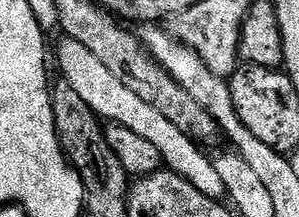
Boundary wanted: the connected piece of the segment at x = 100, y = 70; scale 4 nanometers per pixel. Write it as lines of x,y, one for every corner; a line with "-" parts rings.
65,36
61,40
56,49
56,59
61,71
59,74
83,97
84,103
91,107
94,114
109,124
124,126
136,135
143,136
156,148
159,160
167,170
182,176
206,197
221,200
225,196
224,181
217,174
213,160
199,150
201,148
193,138
169,122
156,107
149,106
140,95
133,94
124,83
120,83
120,79
88,47
71,37

